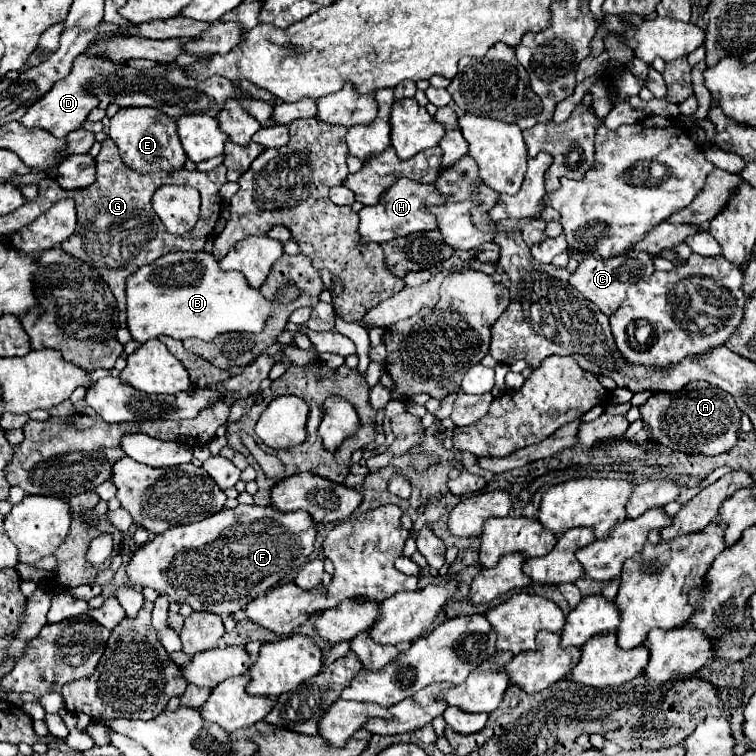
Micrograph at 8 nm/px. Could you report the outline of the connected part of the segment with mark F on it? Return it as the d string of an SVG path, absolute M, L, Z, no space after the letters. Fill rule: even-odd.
M237 505L235 509L221 509L219 513L199 523L175 525L169 527L165 533L155 535L155 539L135 549L127 565L127 577L135 589L151 587L159 595L169 597L169 601L189 605L193 611L209 611L227 617L239 609L245 609L249 601L253 601L273 585L291 579L309 561L315 535L315 523L305 511L281 513L273 507Z

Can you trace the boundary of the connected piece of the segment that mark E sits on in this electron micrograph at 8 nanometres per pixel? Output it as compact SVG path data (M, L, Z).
M151 107L121 109L117 115L111 117L109 137L115 141L125 165L137 173L153 173L153 171L169 173L185 167L187 157L175 129L175 119L167 117L159 109L151 109Z

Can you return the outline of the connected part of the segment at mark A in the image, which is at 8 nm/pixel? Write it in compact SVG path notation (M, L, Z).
M693 381L677 393L653 393L647 403L641 405L641 419L655 441L691 455L719 455L733 449L739 435L741 415L741 409L737 409L729 393L705 381Z

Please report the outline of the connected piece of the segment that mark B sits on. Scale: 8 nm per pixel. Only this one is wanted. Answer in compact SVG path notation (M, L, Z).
M177 251L177 253L167 253L159 257L157 261L143 265L137 273L133 273L127 279L127 325L139 343L155 339L159 335L169 335L173 339L201 339L201 341L213 341L215 337L223 333L237 333L237 331L249 331L249 333L259 333L265 325L265 321L273 315L273 309L277 305L291 303L301 295L301 289L293 283L287 281L279 291L275 293L275 299L269 301L261 295L261 289L249 287L245 277L239 271L223 271L219 267L219 259L213 257L207 251Z

